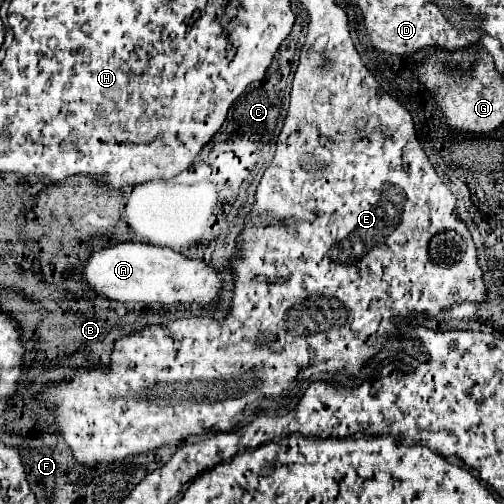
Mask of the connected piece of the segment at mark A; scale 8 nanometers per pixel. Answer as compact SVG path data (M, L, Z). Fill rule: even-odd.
M124 241L92 251L92 255L84 261L82 281L98 295L120 303L160 301L168 305L196 303L200 307L216 303L218 291L222 287L220 275L212 265L198 259L186 259L184 255L166 247L140 241Z

